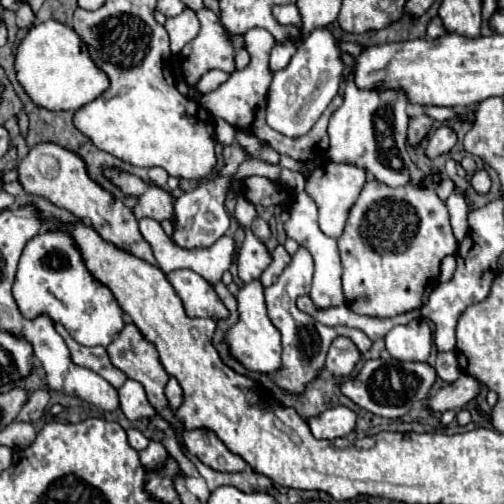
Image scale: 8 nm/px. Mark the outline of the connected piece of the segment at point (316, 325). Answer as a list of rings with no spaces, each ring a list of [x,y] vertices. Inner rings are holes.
[[[299,248],[291,262],[285,266],[285,270],[281,272],[281,276],[277,278],[275,284],[271,284],[269,288],[265,288],[265,300],[267,300],[267,312],[269,312],[269,320],[273,322],[273,326],[281,332],[283,338],[283,368],[273,374],[277,386],[299,394],[301,390],[305,390],[305,386],[319,376],[319,372],[323,370],[325,364],[325,354],[329,344],[333,342],[333,338],[337,336],[347,336],[351,338],[357,348],[361,352],[367,352],[371,348],[371,338],[357,328],[349,328],[349,326],[325,326],[321,322],[317,322],[315,318],[311,318],[305,312],[299,312],[299,308],[295,306],[295,300],[303,294],[309,294],[311,289],[311,278],[314,273],[314,261],[309,254],[309,250]]]

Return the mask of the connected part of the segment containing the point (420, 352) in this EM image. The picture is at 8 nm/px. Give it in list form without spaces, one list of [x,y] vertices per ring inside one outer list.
[[[423,318],[395,326],[385,336],[385,348],[395,360],[425,362],[431,352],[431,328]]]

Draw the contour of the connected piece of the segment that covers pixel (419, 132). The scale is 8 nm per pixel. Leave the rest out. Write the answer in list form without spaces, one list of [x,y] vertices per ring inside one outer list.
[[[425,114],[411,118],[409,120],[409,130],[407,130],[407,142],[411,146],[417,146],[427,136],[431,126],[433,126],[433,120],[429,116],[425,116]]]

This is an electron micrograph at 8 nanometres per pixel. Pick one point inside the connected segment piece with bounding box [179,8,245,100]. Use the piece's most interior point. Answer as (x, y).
(214, 47)

